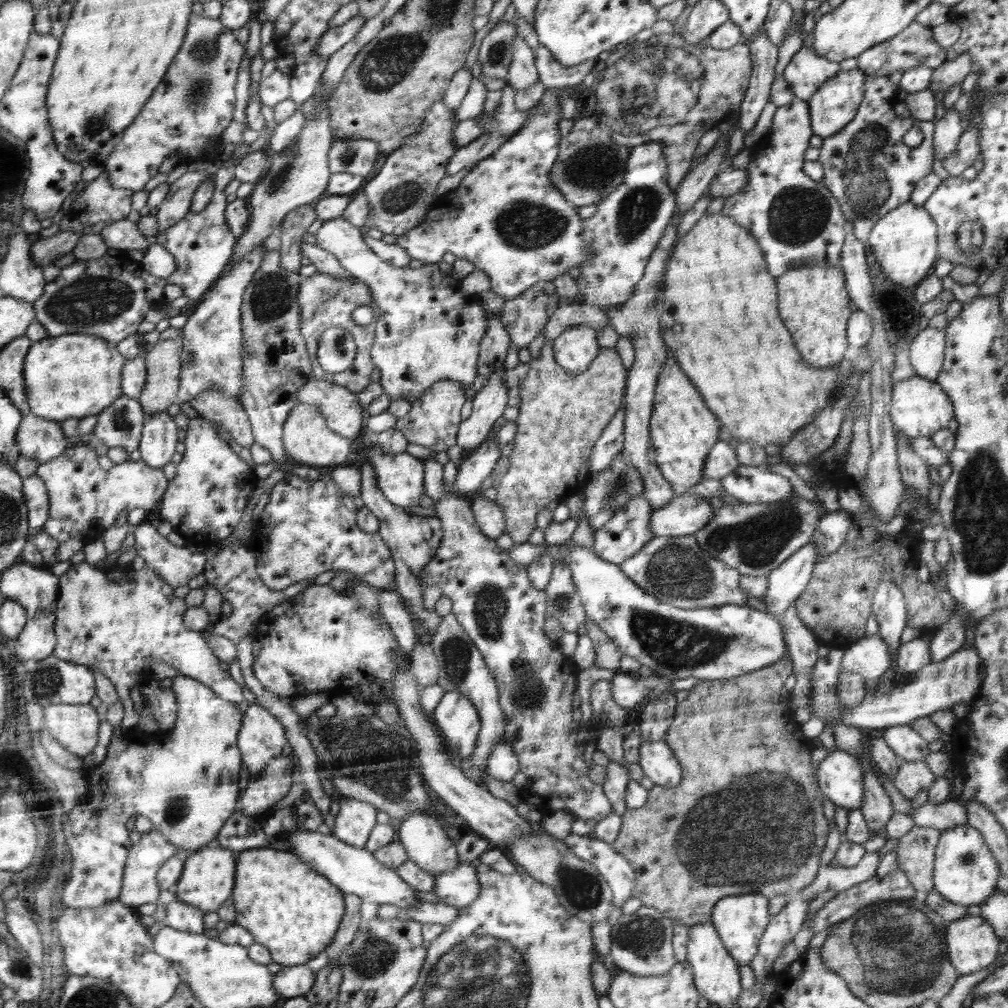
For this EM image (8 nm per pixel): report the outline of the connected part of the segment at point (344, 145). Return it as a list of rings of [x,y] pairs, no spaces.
[[[339,138],[331,146],[327,157],[330,162],[331,174],[346,171],[366,178],[372,170],[378,154],[375,140]]]

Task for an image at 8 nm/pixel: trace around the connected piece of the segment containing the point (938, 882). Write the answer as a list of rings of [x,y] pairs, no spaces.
[[[963,824],[941,831],[935,853],[934,891],[942,894],[946,900],[966,907],[969,905],[980,906],[998,890],[997,882],[999,876],[1002,876],[1002,872],[1000,872],[993,852],[985,843],[983,834],[976,828]]]

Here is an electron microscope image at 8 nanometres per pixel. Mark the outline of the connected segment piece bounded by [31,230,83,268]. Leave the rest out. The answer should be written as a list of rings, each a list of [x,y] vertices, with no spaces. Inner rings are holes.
[[[60,230],[53,236],[34,240],[31,254],[34,257],[35,265],[43,268],[52,265],[55,260],[72,252],[82,236],[82,233],[77,234],[73,230]]]

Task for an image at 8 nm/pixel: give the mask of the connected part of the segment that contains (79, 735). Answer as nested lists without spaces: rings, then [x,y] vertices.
[[[90,704],[43,707],[44,726],[68,751],[85,757],[98,744],[98,714]]]

